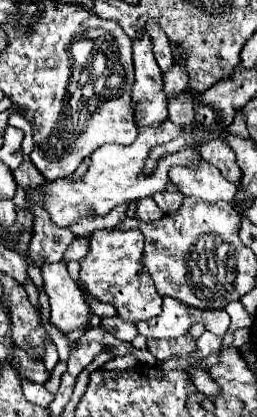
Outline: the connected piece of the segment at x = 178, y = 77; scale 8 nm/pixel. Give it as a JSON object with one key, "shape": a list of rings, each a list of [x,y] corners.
{"shape":[[[172,66],[168,72],[164,72],[164,88],[168,90],[168,98],[172,98],[174,94],[186,90],[184,86],[184,70],[180,70],[180,66]]]}

